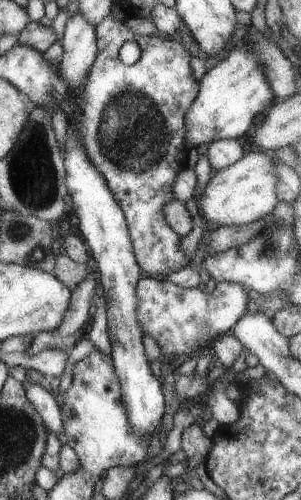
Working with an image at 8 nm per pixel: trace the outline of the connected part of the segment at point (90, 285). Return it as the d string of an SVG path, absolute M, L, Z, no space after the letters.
M89 272L86 280L74 290L71 298L71 306L65 314L63 324L59 324L59 328L54 332L61 334L61 336L72 336L75 332L79 332L84 327L88 327L92 318L94 304L91 303L97 288L97 280L95 276Z

